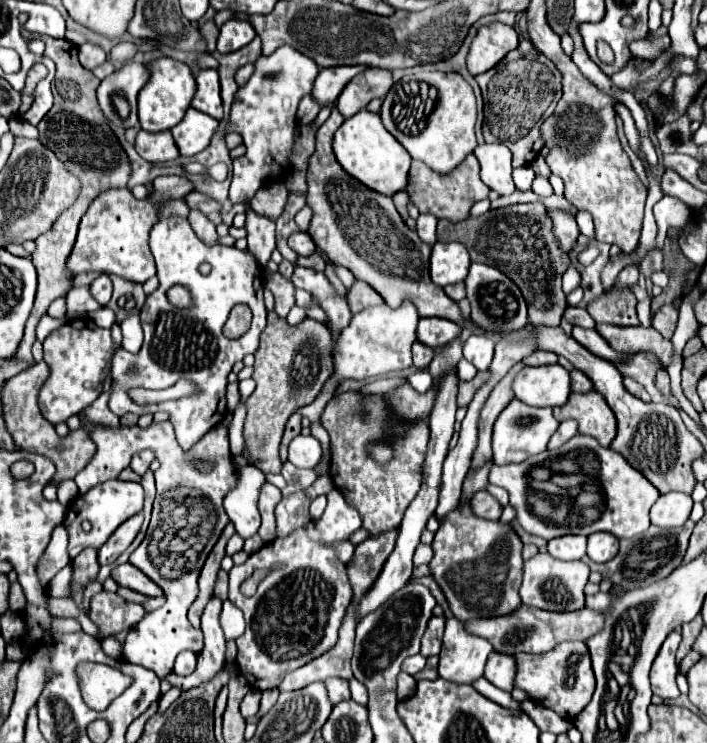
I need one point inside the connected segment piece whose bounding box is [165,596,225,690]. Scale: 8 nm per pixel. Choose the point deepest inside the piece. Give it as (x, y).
(211, 659)

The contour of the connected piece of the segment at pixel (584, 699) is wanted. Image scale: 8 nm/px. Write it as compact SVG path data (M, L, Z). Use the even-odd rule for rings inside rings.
M563 642L545 654L523 654L515 656L517 676L515 688L527 692L527 696L545 708L555 710L561 718L573 720L589 702L595 690L595 676L591 670L589 650L585 642Z

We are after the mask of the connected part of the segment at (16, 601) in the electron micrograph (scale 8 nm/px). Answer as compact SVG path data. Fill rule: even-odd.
M13 582L11 584L11 592L9 592L9 608L13 612L21 612L23 606L25 606L25 594L23 594L19 582Z

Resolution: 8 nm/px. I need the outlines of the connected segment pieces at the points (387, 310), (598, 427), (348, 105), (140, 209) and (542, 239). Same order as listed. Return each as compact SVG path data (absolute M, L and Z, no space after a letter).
M403 302L399 308L391 308L387 304L369 306L369 308L361 310L359 314L353 314L349 326L345 326L341 330L337 354L333 356L335 374L331 376L329 382L325 383L317 400L313 400L309 406L303 406L301 410L297 410L297 414L307 416L311 420L319 420L323 406L333 396L335 384L345 378L365 380L371 376L381 376L381 374L409 368L413 364L411 346L417 340L417 322L419 322L419 314L411 302Z
M591 390L591 394L571 394L569 400L567 400L567 404L555 408L553 414L555 414L555 418L557 418L559 422L569 420L569 418L577 420L577 424L579 424L579 434L593 436L593 438L595 438L599 444L603 444L605 448L611 444L611 440L613 440L615 434L617 434L617 432L615 432L615 430L617 430L617 420L615 420L615 416L613 416L613 412L609 410L605 398L603 398L597 390Z
M367 68L345 86L341 96L337 98L337 110L345 118L351 118L359 110L363 110L373 98L385 98L391 86L393 86L391 70Z
M183 176L155 178L153 198L137 200L129 188L107 190L81 218L77 242L67 260L67 270L77 276L85 272L109 272L133 282L145 282L155 276L155 262L149 250L149 232L159 222L159 208L173 198L183 198L193 190L193 184Z
M541 202L489 210L479 218L467 218L455 224L439 220L437 240L461 242L467 246L473 262L495 266L507 274L521 288L523 298L529 306L529 320L533 324L559 326L563 310L567 306L565 294L561 290L561 274L569 266L569 256L559 250L559 244L551 232L551 220Z

